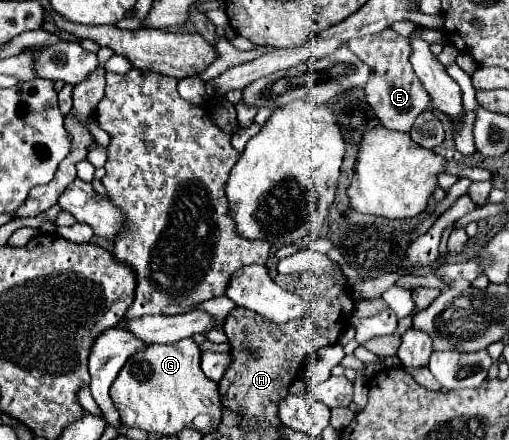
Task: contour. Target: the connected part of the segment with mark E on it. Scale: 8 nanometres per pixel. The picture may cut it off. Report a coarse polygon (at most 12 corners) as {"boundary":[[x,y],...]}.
{"boundary":[[399,33],[353,39],[373,71],[365,95],[391,131],[409,131],[429,95]]}

